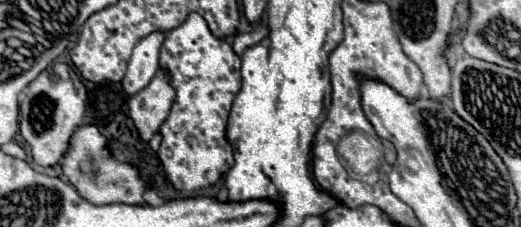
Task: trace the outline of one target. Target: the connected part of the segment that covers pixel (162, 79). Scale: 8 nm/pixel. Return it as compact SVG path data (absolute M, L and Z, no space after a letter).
M158 70L152 82L130 98L130 118L138 130L142 142L148 142L160 128L160 124L168 118L168 112L174 102L174 90L168 84L166 72Z

